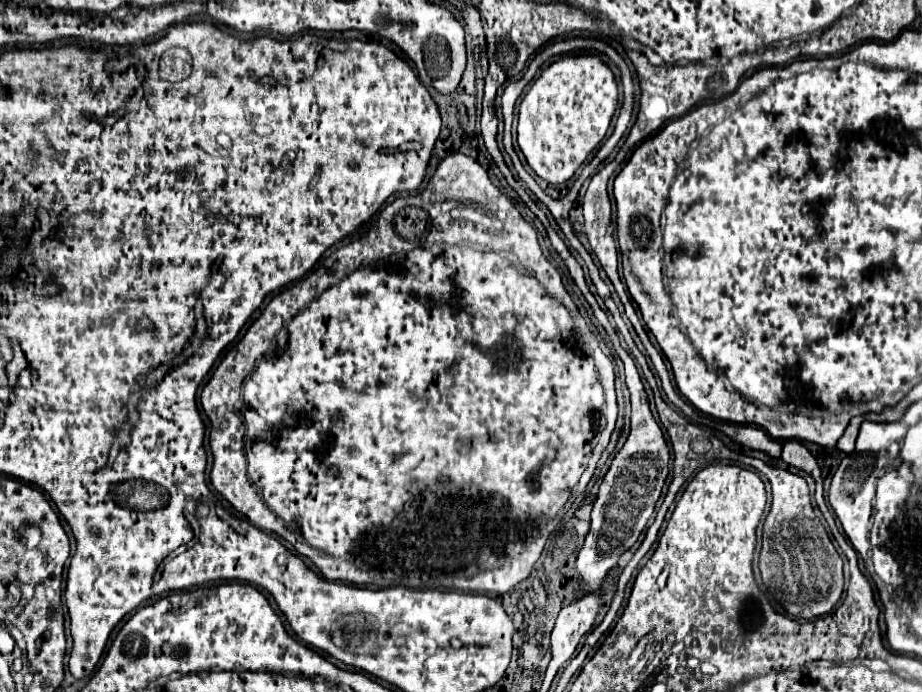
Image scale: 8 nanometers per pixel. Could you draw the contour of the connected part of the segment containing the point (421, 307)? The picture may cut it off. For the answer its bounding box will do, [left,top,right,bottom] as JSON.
[201,153,617,595]

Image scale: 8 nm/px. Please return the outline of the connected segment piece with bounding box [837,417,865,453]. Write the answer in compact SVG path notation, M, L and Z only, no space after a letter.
M853 417L851 423L847 425L845 433L841 435L841 439L837 441L837 449L843 451L843 453L851 453L855 449L855 439L857 439L857 433L859 433L859 427L865 419L863 417Z

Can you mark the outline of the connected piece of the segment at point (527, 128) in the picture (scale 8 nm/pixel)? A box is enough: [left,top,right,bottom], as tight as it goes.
[517,55,617,183]

